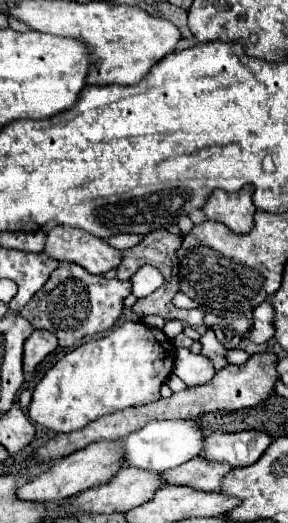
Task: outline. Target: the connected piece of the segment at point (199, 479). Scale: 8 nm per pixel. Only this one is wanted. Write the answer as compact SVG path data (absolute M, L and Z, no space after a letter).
M193 458L181 466L161 472L161 480L165 484L175 486L191 486L203 492L217 492L221 486L221 478L231 470L229 464L207 462L201 458Z

